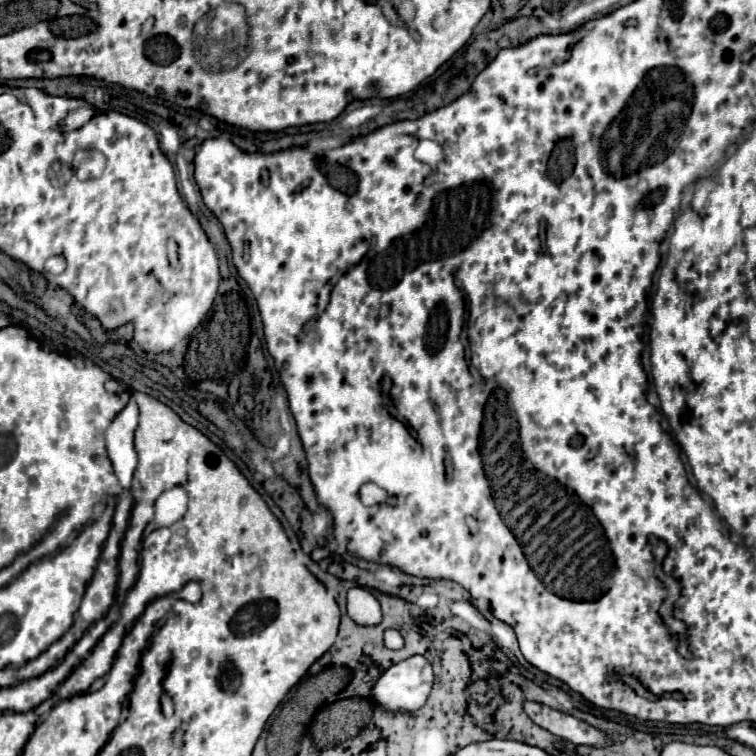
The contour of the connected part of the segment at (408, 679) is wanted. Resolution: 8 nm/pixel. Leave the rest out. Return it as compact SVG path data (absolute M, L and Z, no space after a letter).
M412 656L390 666L374 684L372 698L384 710L412 712L424 706L434 684L432 666L424 656Z

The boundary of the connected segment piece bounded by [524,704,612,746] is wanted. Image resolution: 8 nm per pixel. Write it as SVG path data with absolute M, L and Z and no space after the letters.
M524 704L524 712L530 716L534 724L540 724L548 732L562 736L564 740L584 744L584 746L610 746L612 740L608 734L596 730L594 726L576 720L570 714L552 710L548 706L534 706L534 704Z

